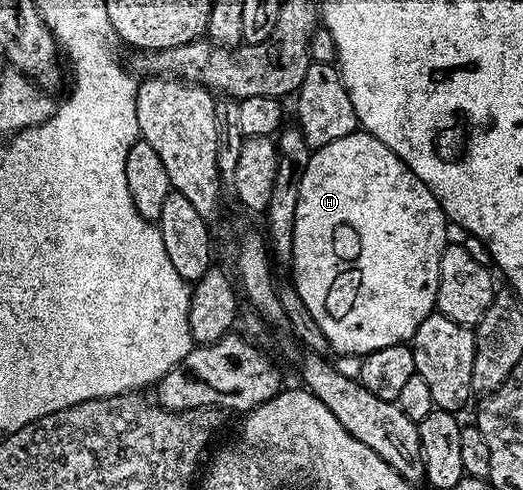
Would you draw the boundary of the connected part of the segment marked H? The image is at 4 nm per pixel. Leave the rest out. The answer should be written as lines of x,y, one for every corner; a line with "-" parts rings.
364,129
352,131
347,137
339,137
339,141
331,141
327,145
316,148
310,154
307,161
307,173
303,173
303,182
299,185
299,205
295,205
295,233
293,234
293,261
291,270
291,282
296,287
303,305
315,317
315,325
323,329
323,335
327,337
330,348
341,355
357,355
364,357
375,349
387,349
387,345
399,345
409,343
413,338
415,329
423,325
427,316
434,314
439,293
439,261
443,257
445,248
450,242
450,228
447,226
445,210
439,205
439,201
427,189
415,173
401,158
398,157
383,141
379,141
374,135

